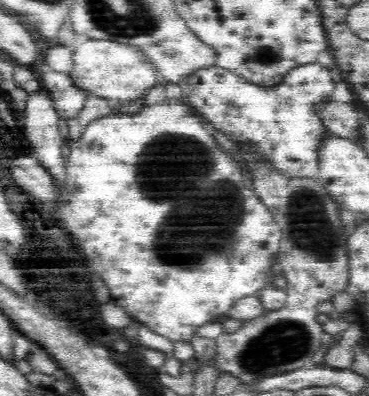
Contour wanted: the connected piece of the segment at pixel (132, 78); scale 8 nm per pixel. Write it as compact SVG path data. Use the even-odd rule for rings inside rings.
M87 39L73 49L73 72L69 72L69 76L85 93L93 93L107 100L117 101L136 101L148 94L149 88L154 88L158 84L157 67L139 47L102 39Z

